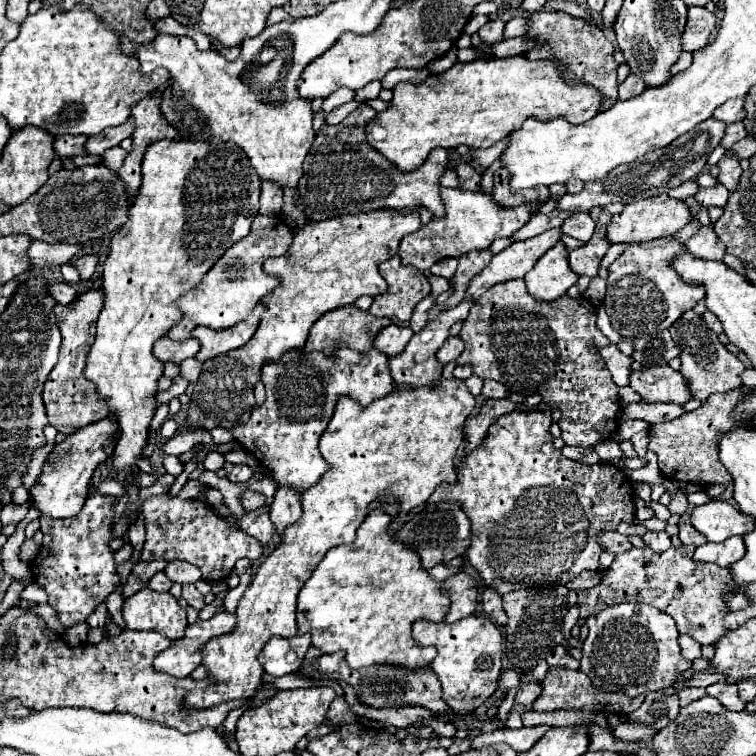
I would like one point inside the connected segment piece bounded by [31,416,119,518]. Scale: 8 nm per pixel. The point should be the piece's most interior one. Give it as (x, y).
(63, 486)

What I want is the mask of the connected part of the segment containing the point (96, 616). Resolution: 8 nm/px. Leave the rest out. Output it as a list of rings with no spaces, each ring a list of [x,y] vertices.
[[[101,604],[101,606],[97,606],[97,610],[87,618],[87,624],[89,624],[91,628],[93,628],[93,626],[103,628],[103,626],[105,626],[105,618],[107,618],[107,606]]]

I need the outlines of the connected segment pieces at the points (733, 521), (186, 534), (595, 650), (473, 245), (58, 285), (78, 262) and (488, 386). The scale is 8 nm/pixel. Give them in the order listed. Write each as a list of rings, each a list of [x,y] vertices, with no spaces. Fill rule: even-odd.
[[[713,500],[693,508],[691,526],[705,534],[709,542],[723,542],[731,536],[743,536],[751,532],[755,528],[755,520],[725,500]]]
[[[151,496],[141,506],[147,528],[147,540],[141,552],[145,562],[153,558],[165,558],[168,562],[185,560],[203,572],[203,580],[219,582],[227,578],[239,558],[249,558],[251,562],[261,558],[263,546],[243,530],[233,530],[225,520],[215,516],[215,510],[209,504],[201,500],[173,498],[165,508],[165,498],[169,496]]]
[[[615,604],[607,610],[601,610],[599,614],[593,614],[587,618],[589,636],[583,642],[583,656],[581,656],[581,670],[591,676],[593,684],[609,690],[609,692],[625,692],[627,696],[637,694],[649,694],[649,692],[665,692],[675,688],[675,678],[681,676],[685,670],[693,666],[691,660],[685,660],[681,656],[681,648],[677,644],[677,628],[675,622],[663,614],[661,610],[655,610],[647,604]]]
[[[441,188],[441,198],[445,204],[447,216],[433,218],[427,226],[403,238],[401,242],[403,264],[411,264],[419,270],[429,270],[435,262],[443,258],[461,258],[471,250],[483,250],[491,246],[495,238],[511,236],[519,228],[523,228],[531,220],[533,210],[537,206],[535,202],[529,202],[515,208],[503,208],[493,200],[491,194],[463,192],[463,190],[451,190],[451,188]]]
[[[55,282],[55,284],[47,286],[47,292],[51,292],[51,298],[63,306],[71,304],[77,298],[77,290],[65,282]]]
[[[79,256],[71,264],[79,270],[79,278],[81,280],[89,280],[93,276],[95,268],[97,268],[97,262],[99,262],[97,256]]]
[[[485,380],[481,394],[483,394],[485,398],[507,398],[507,396],[509,396],[509,390],[507,390],[503,384],[499,384],[499,382]]]

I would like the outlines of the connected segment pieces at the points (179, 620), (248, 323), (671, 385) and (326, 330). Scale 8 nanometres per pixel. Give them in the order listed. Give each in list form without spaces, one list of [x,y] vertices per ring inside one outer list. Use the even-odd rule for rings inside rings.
[[[143,588],[123,602],[123,618],[131,630],[155,630],[177,640],[187,628],[187,614],[169,592]]]
[[[263,304],[255,306],[255,310],[243,322],[237,322],[235,326],[231,326],[227,330],[211,330],[207,326],[197,326],[193,330],[193,336],[199,338],[201,350],[195,358],[199,362],[205,362],[213,356],[225,354],[229,350],[235,350],[235,348],[241,348],[243,344],[247,344],[259,326],[263,310],[265,310]]]
[[[667,364],[633,372],[629,386],[643,394],[645,402],[685,404],[691,400],[687,378]]]
[[[351,304],[351,306],[341,306],[339,310],[331,310],[331,312],[323,314],[323,316],[313,324],[313,328],[311,328],[311,332],[309,332],[309,338],[307,338],[305,346],[303,346],[303,350],[305,350],[305,352],[319,350],[319,352],[331,354],[335,348],[339,348],[339,346],[345,344],[345,346],[349,346],[351,350],[367,352],[367,350],[373,348],[373,340],[375,340],[377,332],[379,332],[381,328],[385,328],[387,324],[391,324],[389,318],[375,318],[375,316],[371,316],[369,312],[357,308],[355,304]]]

